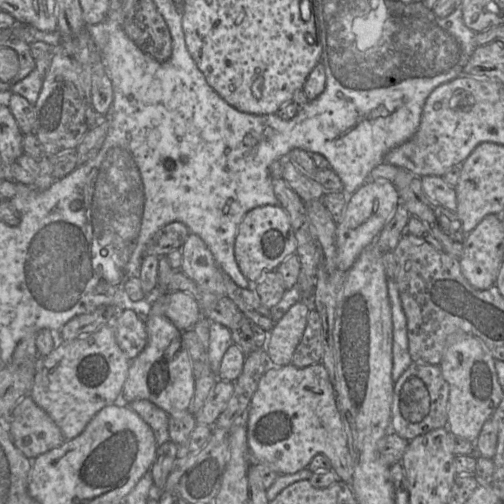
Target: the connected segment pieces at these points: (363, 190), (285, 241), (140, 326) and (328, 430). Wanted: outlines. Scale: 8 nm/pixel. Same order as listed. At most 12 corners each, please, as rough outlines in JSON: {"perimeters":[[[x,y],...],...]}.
{"perimeters":[[[387,179],[348,195],[336,264],[348,272],[399,203]],[[248,211],[234,255],[252,283],[296,254],[288,213]],[[132,309],[111,323],[130,360],[147,344],[145,322]],[[321,362],[271,365],[247,414],[248,446],[280,475],[353,460]]]}

